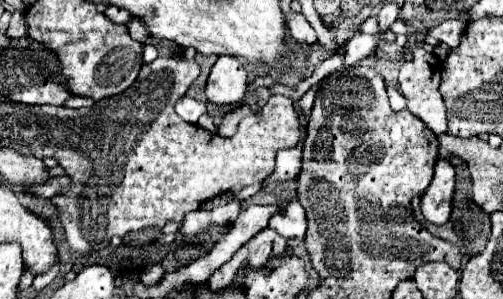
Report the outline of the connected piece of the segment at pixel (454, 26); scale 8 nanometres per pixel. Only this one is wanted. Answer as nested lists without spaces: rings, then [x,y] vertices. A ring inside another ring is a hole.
[[[443,20],[439,26],[426,29],[425,34],[439,38],[443,44],[447,44],[455,50],[459,46],[459,40],[461,40],[461,34],[463,34],[465,26],[467,26],[465,20]]]

